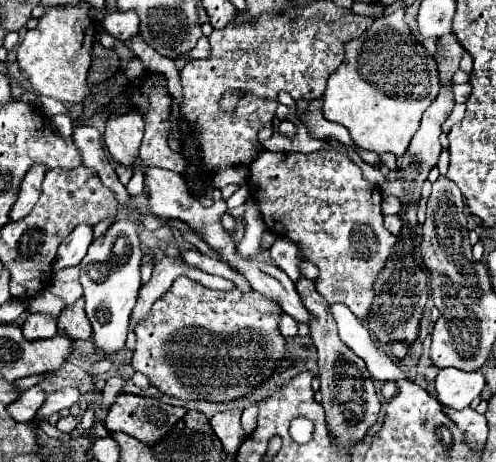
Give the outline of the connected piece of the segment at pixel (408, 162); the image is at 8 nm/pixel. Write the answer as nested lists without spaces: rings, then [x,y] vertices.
[[[440,82],[438,86],[440,86],[440,92],[438,92],[438,96],[434,98],[432,106],[428,106],[428,110],[424,112],[422,122],[420,122],[420,128],[418,128],[418,132],[414,134],[414,138],[412,138],[406,154],[398,158],[398,170],[396,170],[398,178],[396,178],[396,182],[382,186],[382,192],[384,192],[384,194],[392,194],[392,196],[396,196],[396,198],[402,200],[402,210],[400,210],[400,212],[404,214],[402,220],[408,222],[412,230],[414,230],[414,226],[418,224],[418,220],[416,220],[416,210],[412,210],[412,208],[418,206],[418,198],[420,198],[422,184],[424,184],[424,180],[428,178],[428,172],[436,166],[438,156],[440,156],[440,150],[442,150],[442,146],[440,146],[440,134],[442,134],[440,126],[442,126],[442,122],[448,118],[448,114],[452,112],[452,108],[454,108],[454,104],[456,104],[454,92],[452,92],[452,90],[454,90],[454,84],[452,84],[452,82],[446,82],[446,84]]]

